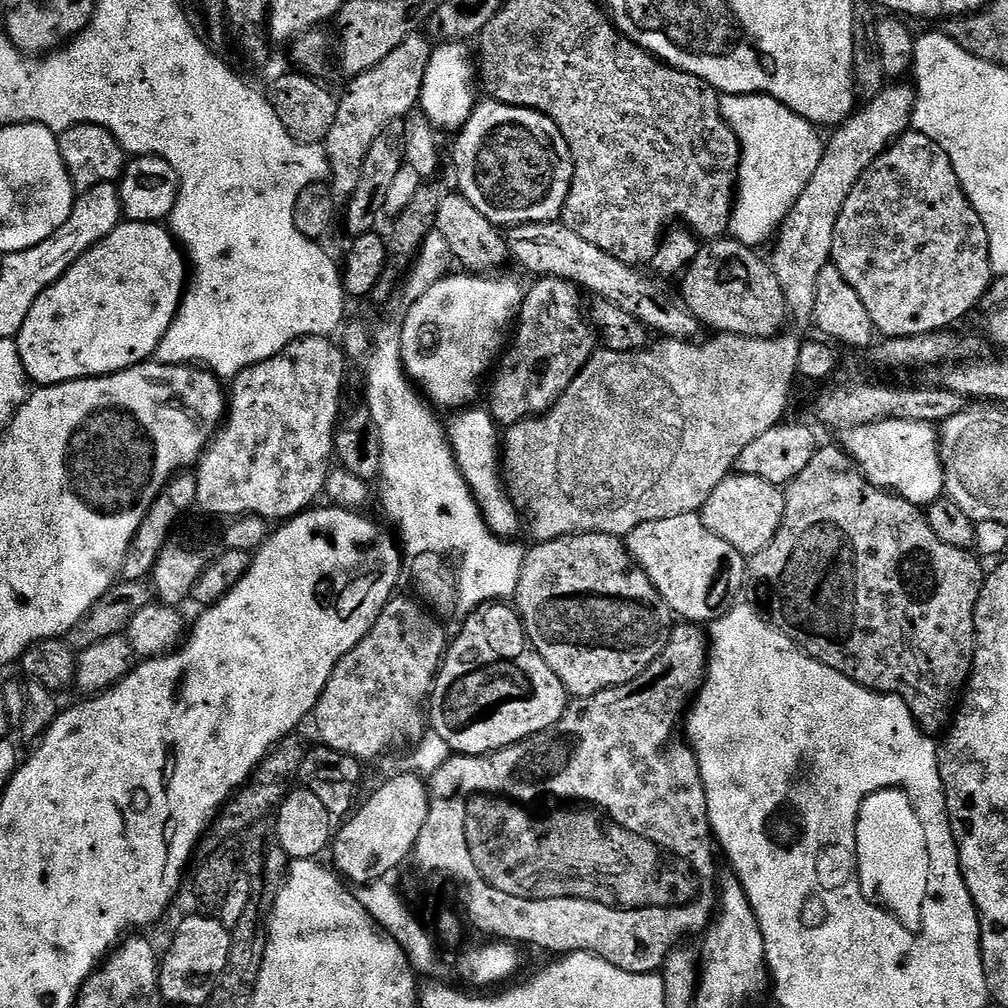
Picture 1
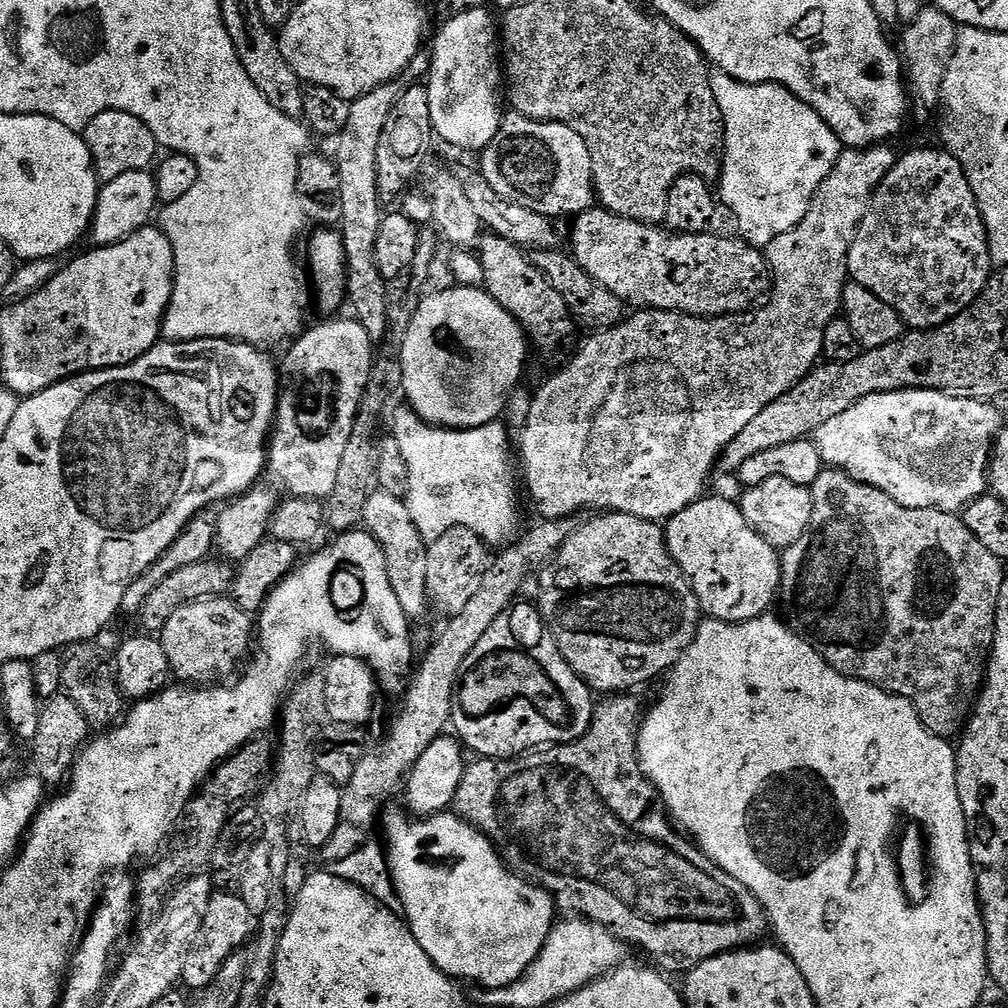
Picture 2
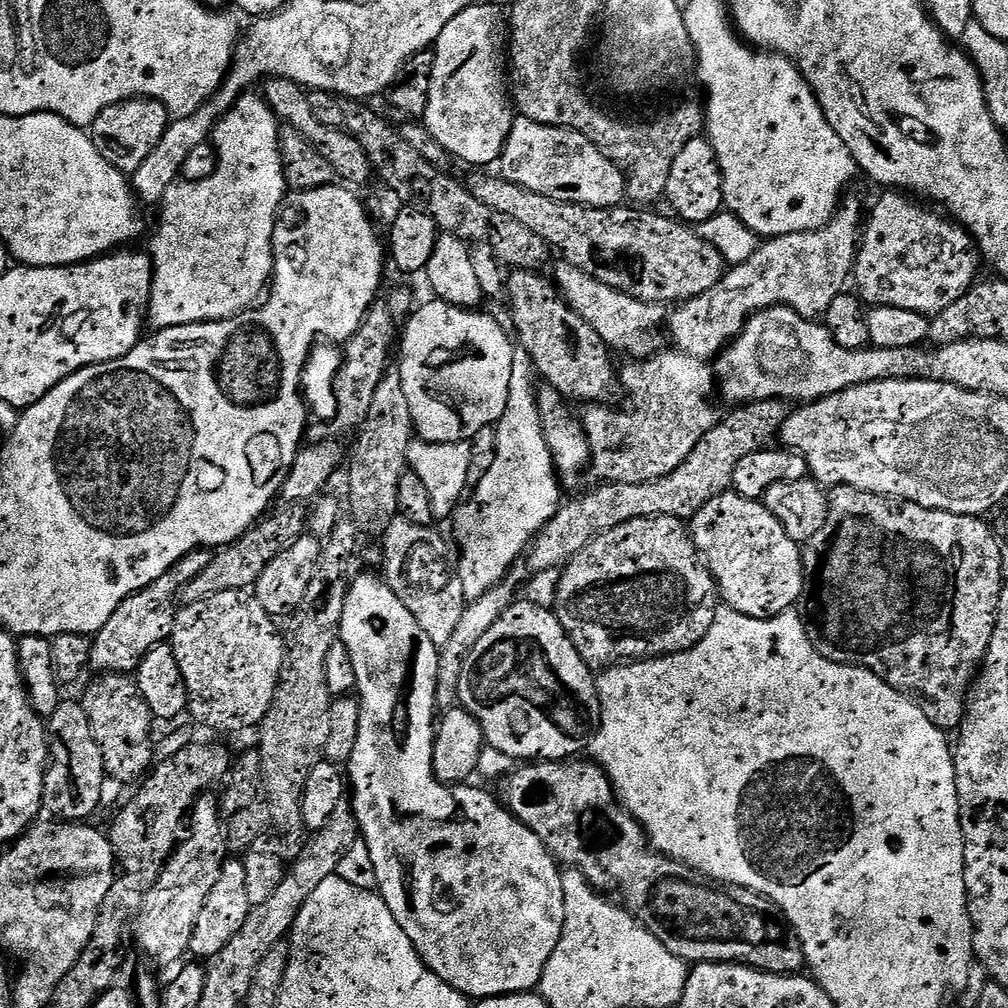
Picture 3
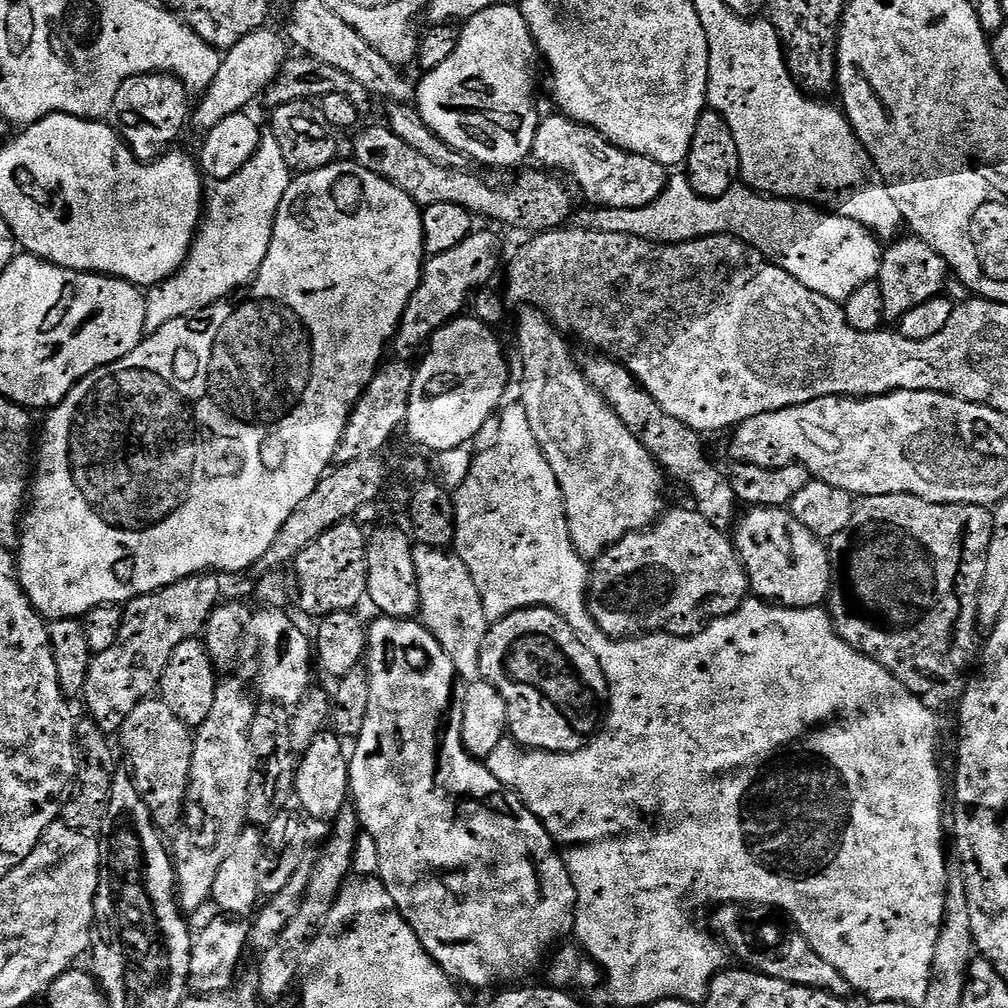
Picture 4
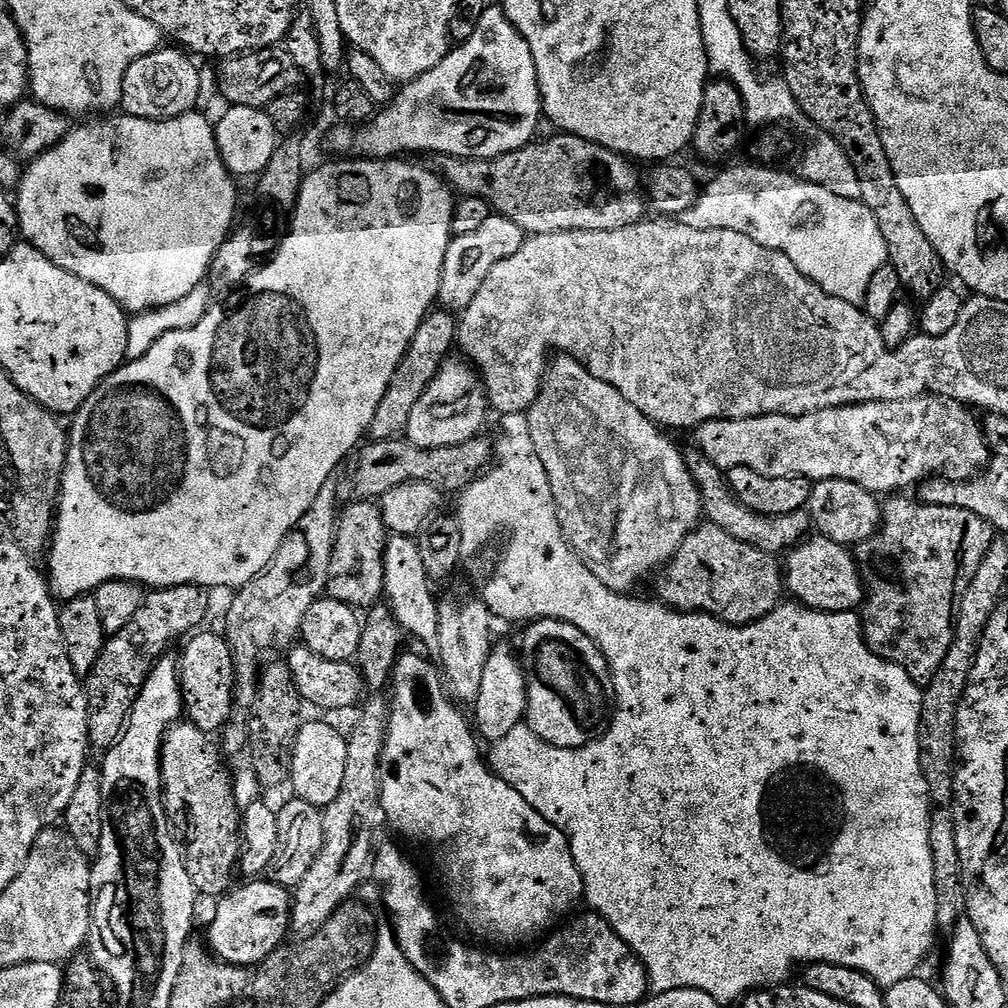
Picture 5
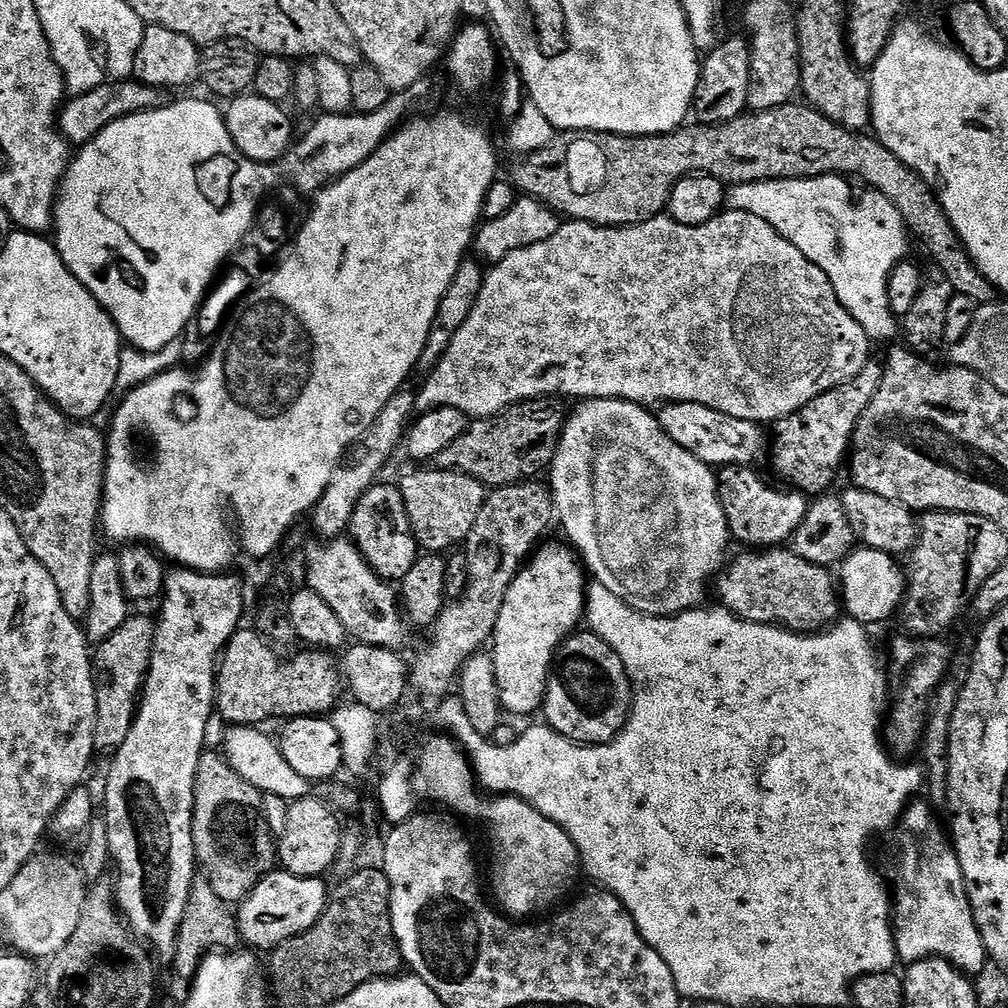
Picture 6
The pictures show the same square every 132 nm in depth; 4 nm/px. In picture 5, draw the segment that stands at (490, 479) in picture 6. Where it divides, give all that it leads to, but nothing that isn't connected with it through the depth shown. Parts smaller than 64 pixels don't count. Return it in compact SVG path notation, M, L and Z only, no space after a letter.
M400 438L365 443L359 449L360 461L356 464L357 497L381 498L394 487L407 483L429 483L444 494L450 492L459 494L469 488L476 481L477 476L493 463L493 441L484 439L477 438L462 442L458 446L437 448L414 446Z

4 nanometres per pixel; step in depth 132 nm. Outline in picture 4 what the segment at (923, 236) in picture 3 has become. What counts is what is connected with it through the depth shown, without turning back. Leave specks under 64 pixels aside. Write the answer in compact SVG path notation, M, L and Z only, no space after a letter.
M908 234L906 238L897 239L895 242L889 243L883 249L880 258L880 274L878 283L882 290L882 306L884 307L885 321L899 322L908 311L914 310L920 303L928 302L936 296L941 295L945 290L944 279L949 279L950 269L941 256L938 255L930 246L926 246L926 242L916 239L915 236Z

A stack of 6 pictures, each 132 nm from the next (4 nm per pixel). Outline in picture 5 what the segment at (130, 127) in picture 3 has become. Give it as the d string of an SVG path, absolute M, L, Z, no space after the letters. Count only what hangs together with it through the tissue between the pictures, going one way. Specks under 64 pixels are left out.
M161 46L155 48L150 54L138 58L126 70L126 78L122 78L122 94L120 95L119 107L123 115L142 118L143 120L169 120L185 116L187 112L193 111L200 100L200 72L196 69L197 61L187 51L176 46Z

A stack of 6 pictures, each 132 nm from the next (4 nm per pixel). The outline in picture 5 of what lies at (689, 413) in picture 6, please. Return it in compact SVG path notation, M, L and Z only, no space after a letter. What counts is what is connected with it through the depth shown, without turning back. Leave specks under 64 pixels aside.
M915 396L909 400L871 400L868 404L849 404L847 408L827 408L821 412L811 412L805 416L751 416L741 420L711 420L701 424L695 429L696 436L695 447L714 466L722 469L737 468L746 466L750 470L758 470L758 474L766 474L770 478L790 478L791 476L801 476L813 482L817 480L852 480L858 486L862 486L866 491L873 494L880 492L892 492L900 494L903 488L915 489L921 482L935 477L937 474L943 474L947 479L957 482L970 480L974 476L981 475L987 469L990 459L990 449L988 446L988 437L982 427L981 421L976 421L977 413L967 404L959 404L956 400L951 400L945 396Z

